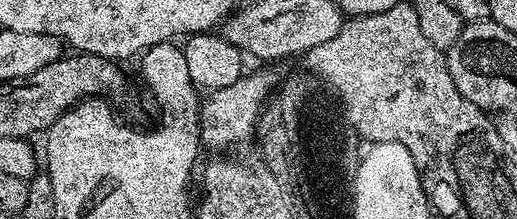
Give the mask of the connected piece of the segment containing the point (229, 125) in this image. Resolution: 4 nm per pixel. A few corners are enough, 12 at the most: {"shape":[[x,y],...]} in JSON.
{"shape":[[246,72],[200,102],[201,145],[229,151],[257,131],[279,77]]}

